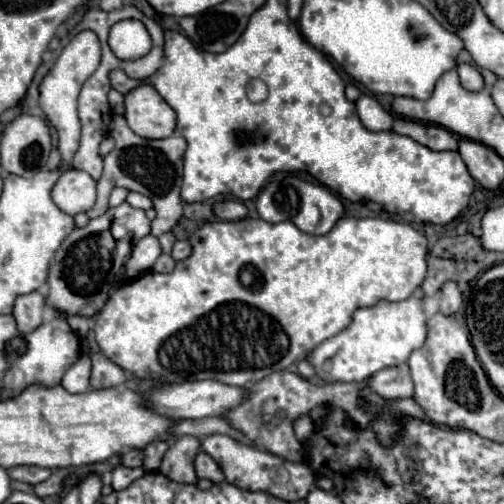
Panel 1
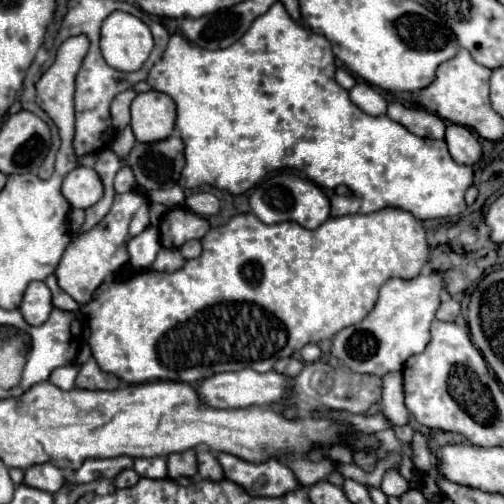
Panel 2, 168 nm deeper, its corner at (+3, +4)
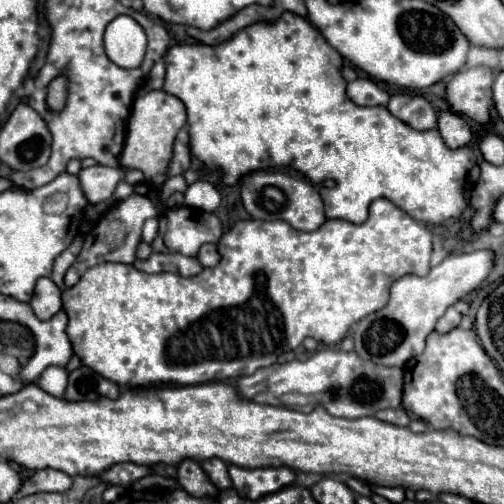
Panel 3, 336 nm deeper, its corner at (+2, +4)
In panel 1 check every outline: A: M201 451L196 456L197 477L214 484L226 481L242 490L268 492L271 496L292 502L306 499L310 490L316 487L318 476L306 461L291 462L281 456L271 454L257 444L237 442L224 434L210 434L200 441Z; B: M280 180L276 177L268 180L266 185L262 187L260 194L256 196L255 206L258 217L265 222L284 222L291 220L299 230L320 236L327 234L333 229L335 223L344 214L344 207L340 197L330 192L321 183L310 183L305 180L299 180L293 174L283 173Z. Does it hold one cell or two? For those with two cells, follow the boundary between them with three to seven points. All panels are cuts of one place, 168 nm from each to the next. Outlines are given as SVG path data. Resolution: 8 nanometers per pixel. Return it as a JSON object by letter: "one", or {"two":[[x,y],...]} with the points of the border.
{"A":{"two":[[201,450],[216,463],[226,480]]},"B":"one"}

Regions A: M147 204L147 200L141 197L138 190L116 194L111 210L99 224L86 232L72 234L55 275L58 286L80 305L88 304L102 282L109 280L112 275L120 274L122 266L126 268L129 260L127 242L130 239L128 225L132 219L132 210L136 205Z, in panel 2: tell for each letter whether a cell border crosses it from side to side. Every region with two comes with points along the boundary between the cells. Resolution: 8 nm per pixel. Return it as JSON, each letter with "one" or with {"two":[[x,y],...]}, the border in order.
{"A":"one"}

